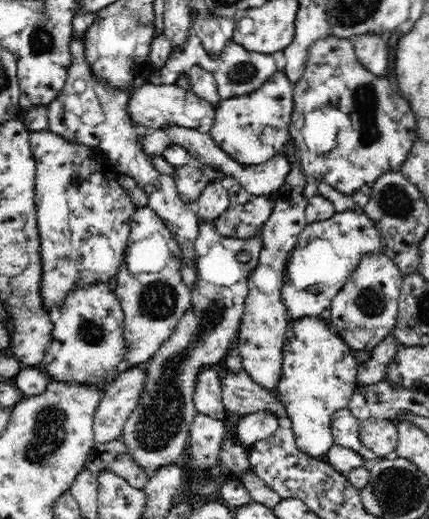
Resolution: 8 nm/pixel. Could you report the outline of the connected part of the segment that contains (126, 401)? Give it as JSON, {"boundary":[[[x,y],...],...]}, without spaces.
{"boundary":[[[144,364],[120,371],[108,384],[93,416],[95,444],[117,440],[129,415],[137,408],[146,374]]]}

